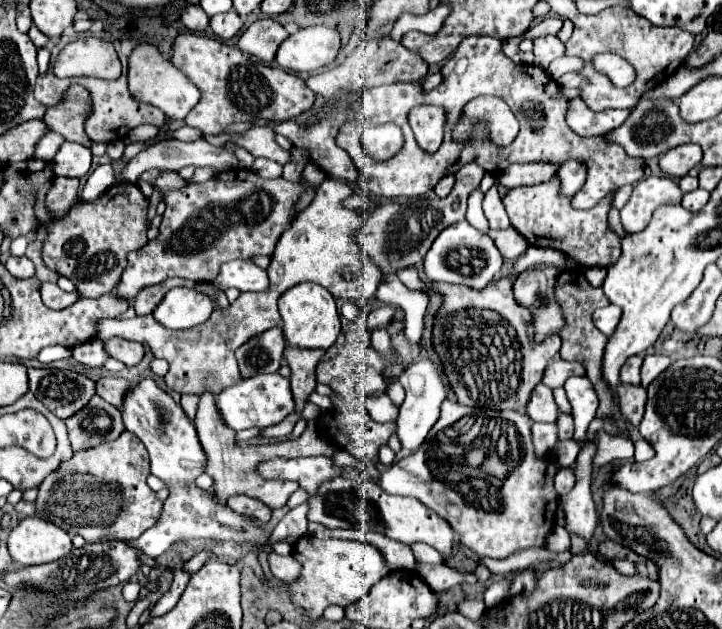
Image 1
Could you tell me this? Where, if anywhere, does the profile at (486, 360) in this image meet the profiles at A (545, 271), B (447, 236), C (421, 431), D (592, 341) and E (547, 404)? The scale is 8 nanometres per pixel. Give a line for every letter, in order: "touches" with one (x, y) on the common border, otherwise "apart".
A: touches (530, 316)
B: touches (464, 284)
C: touches (442, 371)
D: touches (560, 344)
E: touches (530, 396)

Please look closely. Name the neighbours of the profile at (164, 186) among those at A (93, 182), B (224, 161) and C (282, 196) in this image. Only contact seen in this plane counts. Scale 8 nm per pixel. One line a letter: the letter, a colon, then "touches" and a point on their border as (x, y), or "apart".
A: apart
B: touches (168, 169)
C: touches (167, 193)

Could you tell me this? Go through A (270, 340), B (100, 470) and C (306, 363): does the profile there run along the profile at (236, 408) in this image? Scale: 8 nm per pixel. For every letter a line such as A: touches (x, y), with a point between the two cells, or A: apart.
A: touches (259, 373)
B: apart
C: touches (292, 394)

